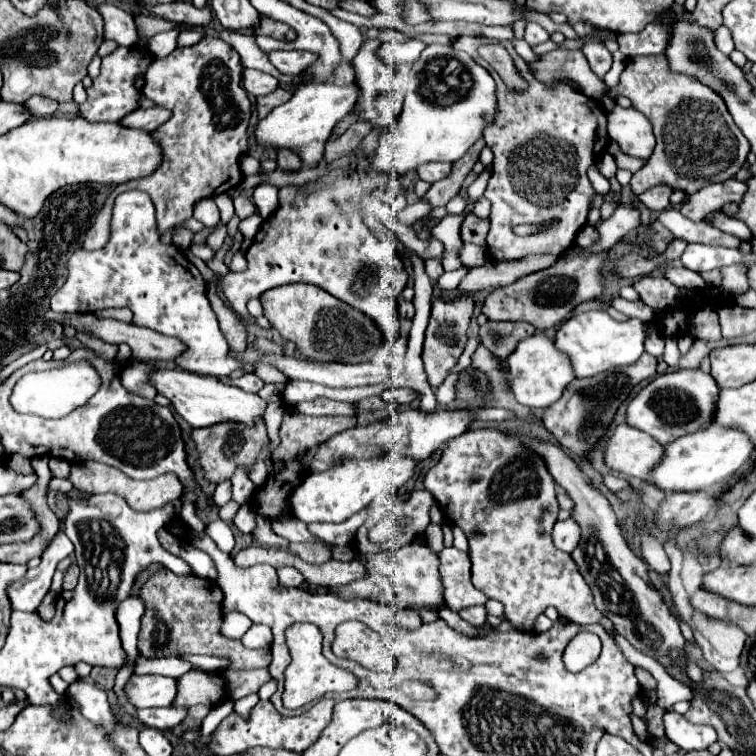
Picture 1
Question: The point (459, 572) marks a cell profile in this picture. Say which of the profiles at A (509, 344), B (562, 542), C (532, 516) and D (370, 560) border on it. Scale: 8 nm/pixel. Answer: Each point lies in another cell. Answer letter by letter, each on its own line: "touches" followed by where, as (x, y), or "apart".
A: apart
B: apart
C: touches (471, 578)
D: touches (441, 579)

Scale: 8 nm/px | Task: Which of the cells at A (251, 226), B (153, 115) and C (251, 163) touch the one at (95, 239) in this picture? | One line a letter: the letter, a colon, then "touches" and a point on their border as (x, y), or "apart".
A: apart
B: touches (167, 120)
C: touches (239, 164)

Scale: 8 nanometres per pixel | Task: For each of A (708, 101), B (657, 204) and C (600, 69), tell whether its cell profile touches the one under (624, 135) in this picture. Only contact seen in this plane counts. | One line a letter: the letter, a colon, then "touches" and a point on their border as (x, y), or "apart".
A: touches (652, 128)
B: apart
C: apart

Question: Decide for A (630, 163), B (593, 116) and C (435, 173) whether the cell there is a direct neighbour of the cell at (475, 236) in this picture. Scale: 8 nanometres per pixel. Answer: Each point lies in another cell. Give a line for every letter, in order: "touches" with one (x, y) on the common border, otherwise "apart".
A: apart
B: touches (487, 232)
C: apart

